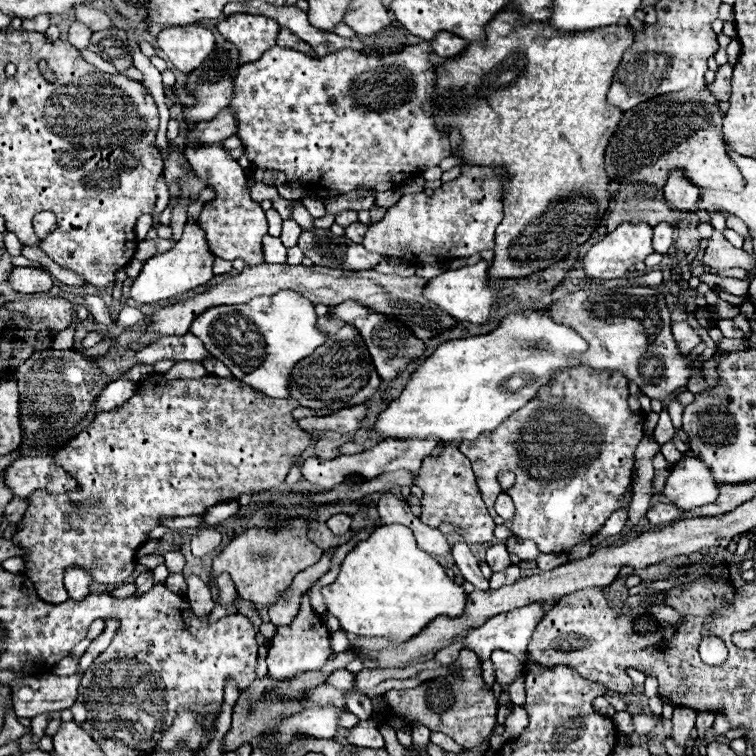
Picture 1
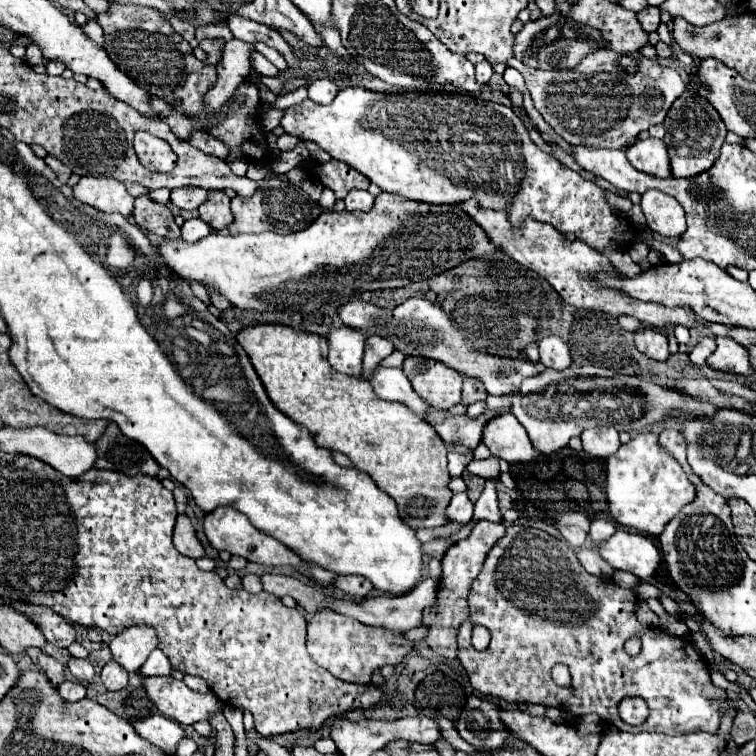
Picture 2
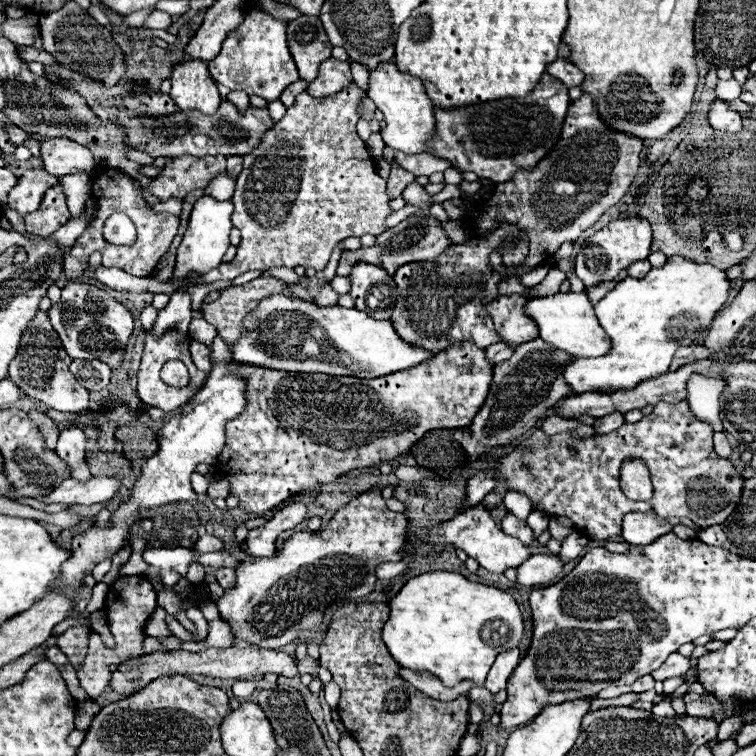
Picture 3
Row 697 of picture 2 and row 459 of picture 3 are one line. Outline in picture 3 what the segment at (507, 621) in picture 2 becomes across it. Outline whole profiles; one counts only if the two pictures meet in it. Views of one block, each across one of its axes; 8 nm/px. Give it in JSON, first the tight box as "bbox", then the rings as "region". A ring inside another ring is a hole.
{"bbox":[494,402,742,540],"region":[[[658,402],[652,414],[644,416],[640,422],[622,424],[618,430],[612,430],[602,436],[578,438],[574,430],[566,430],[554,436],[544,434],[542,428],[534,428],[534,432],[524,438],[512,452],[504,454],[496,460],[494,472],[504,480],[506,490],[524,492],[534,512],[544,512],[546,516],[570,518],[574,526],[588,536],[590,540],[608,540],[612,536],[622,534],[622,518],[628,512],[652,512],[660,518],[690,518],[700,528],[708,528],[714,524],[724,522],[734,510],[742,490],[742,476],[734,470],[730,460],[720,458],[712,448],[712,434],[710,426],[692,418],[688,410],[688,402]],[[626,458],[640,458],[650,472],[650,480],[654,484],[654,496],[648,502],[632,502],[620,492],[620,466]]]}

